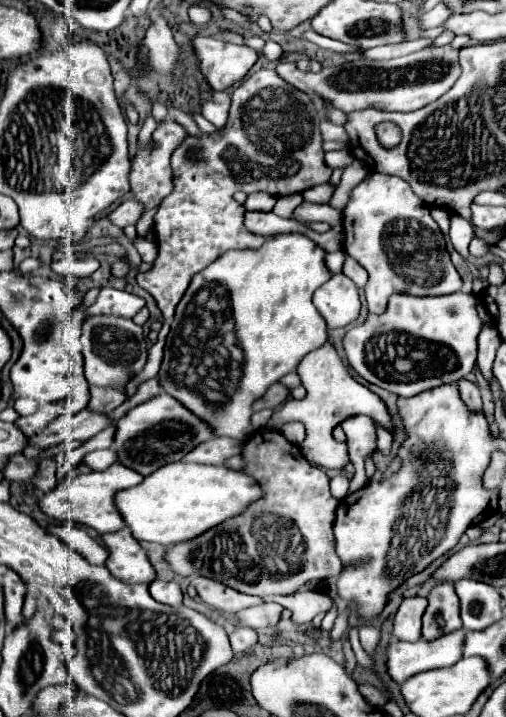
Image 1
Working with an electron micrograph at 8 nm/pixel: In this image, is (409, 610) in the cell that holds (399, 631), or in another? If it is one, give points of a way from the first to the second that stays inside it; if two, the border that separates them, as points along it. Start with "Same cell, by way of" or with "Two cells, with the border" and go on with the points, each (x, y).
Same cell, by way of (408, 621)

